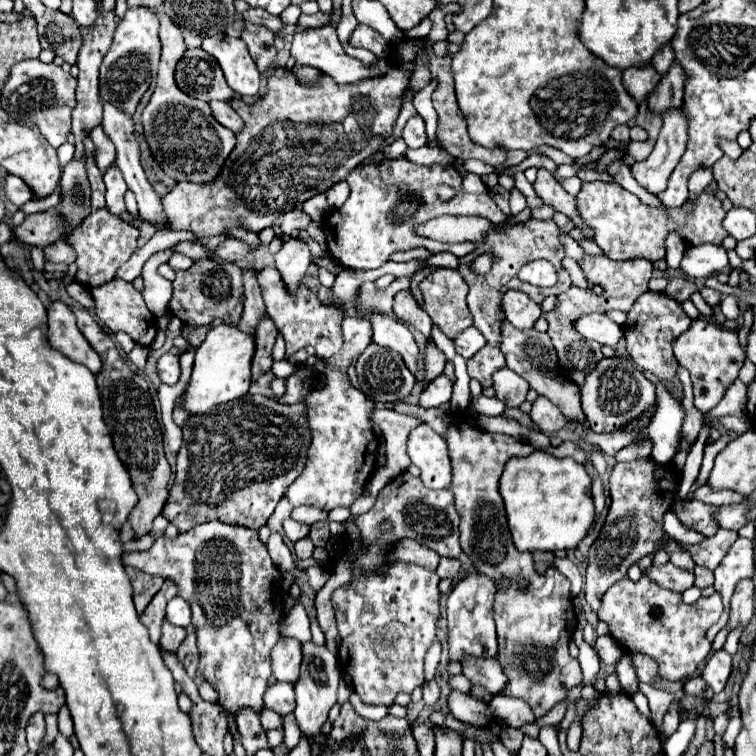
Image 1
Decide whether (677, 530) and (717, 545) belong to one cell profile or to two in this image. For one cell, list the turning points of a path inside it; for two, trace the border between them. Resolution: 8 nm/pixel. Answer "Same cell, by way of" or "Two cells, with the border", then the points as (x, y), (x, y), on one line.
Two cells, with the border (682, 544), (689, 544), (693, 546), (696, 544), (700, 544), (702, 540), (708, 538)

